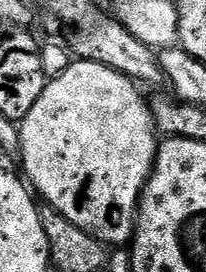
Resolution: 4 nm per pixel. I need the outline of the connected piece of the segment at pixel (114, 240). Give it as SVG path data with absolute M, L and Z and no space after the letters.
M76 59L73 60L70 67L66 67L66 71L62 71L62 75L51 78L45 84L42 95L38 95L38 103L34 103L34 107L30 107L30 111L24 116L24 120L19 122L20 151L18 160L24 164L25 174L23 173L23 176L26 178L27 184L35 190L43 204L54 207L54 211L66 215L66 219L70 219L70 223L74 223L74 227L82 227L82 231L86 231L91 237L98 239L108 247L124 247L131 242L132 234L136 231L136 210L140 207L140 196L144 190L144 184L152 174L152 164L156 161L158 144L156 121L152 117L152 108L149 102L146 97L144 101L140 92L142 92L141 86L131 77L122 75L110 67L102 67L102 63Z

